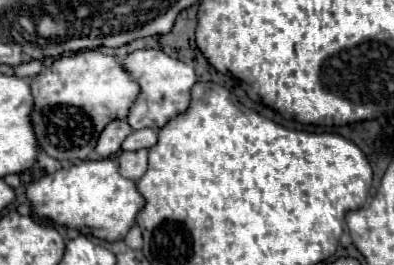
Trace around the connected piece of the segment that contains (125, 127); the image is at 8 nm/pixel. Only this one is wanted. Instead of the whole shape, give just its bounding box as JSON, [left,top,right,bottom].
[95,120,131,158]

